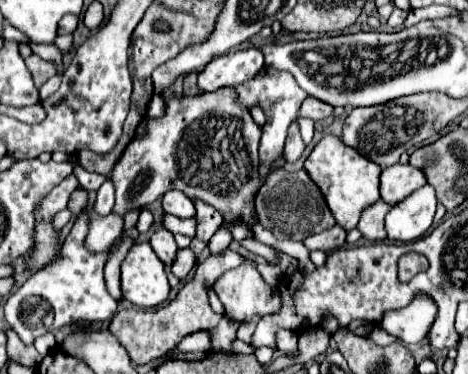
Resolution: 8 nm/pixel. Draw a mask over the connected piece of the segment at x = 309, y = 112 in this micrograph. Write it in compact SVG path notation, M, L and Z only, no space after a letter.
M307 96L303 100L303 104L301 104L299 114L305 116L305 118L311 118L311 120L325 120L325 118L329 118L333 114L333 106L325 104L325 102L317 100L317 98Z

